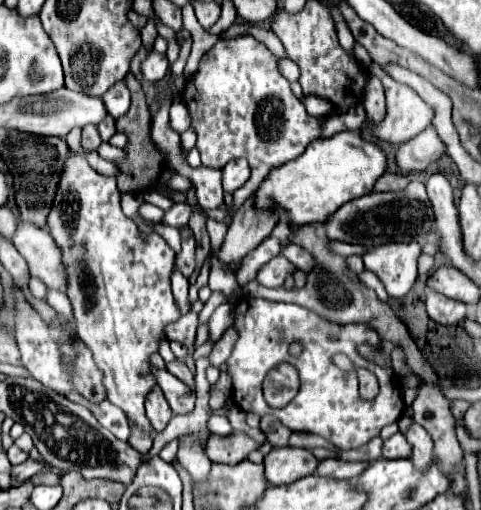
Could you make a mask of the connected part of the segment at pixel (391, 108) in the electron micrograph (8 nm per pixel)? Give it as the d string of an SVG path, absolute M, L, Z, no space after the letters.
M374 63L368 71L374 73L374 75L382 81L382 85L384 85L384 89L386 89L386 115L384 115L384 119L378 121L378 123L366 119L368 131L370 131L376 139L386 141L386 143L392 143L392 145L398 145L398 143L404 143L404 141L416 137L418 133L422 133L422 131L432 123L434 109L432 109L430 105L426 105L414 89L410 89L408 85L402 85L402 83L394 81L394 79L392 79L388 73L384 73L382 67L376 65L376 63Z

